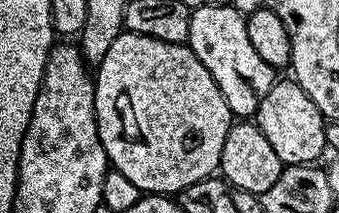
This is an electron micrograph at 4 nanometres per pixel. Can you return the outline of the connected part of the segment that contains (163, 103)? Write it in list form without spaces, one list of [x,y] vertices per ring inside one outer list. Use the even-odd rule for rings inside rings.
[[[124,30],[109,46],[93,79],[101,146],[105,146],[110,167],[133,182],[140,193],[177,194],[185,186],[193,186],[193,182],[208,179],[218,169],[221,146],[225,146],[225,134],[229,134],[233,117],[217,82],[213,82],[213,74],[205,70],[201,58],[187,44],[161,42]]]

